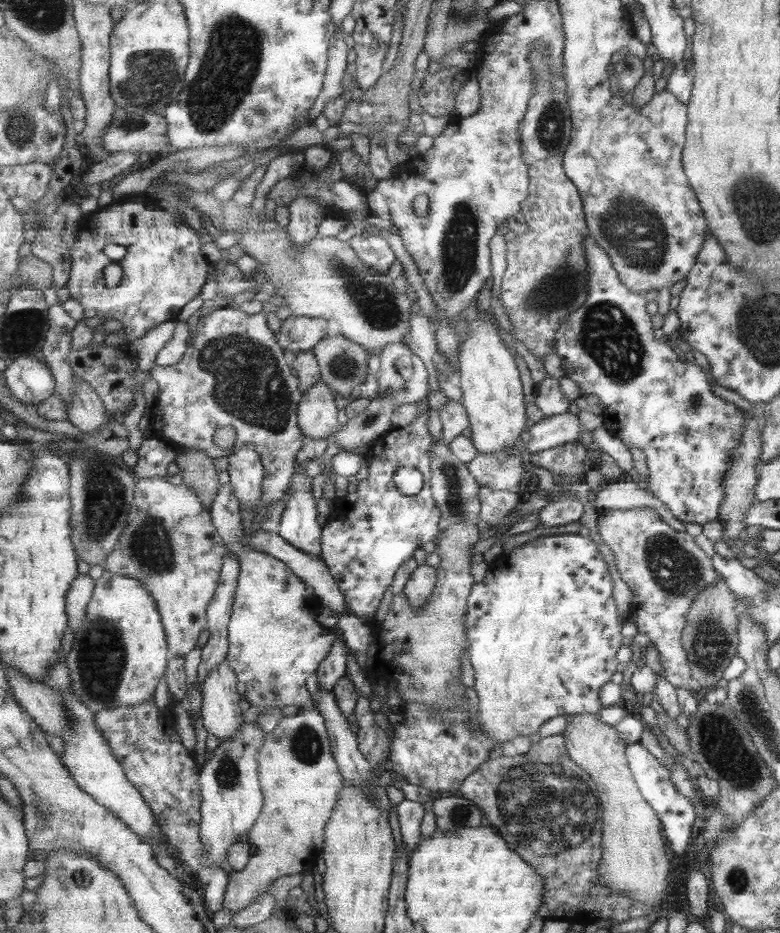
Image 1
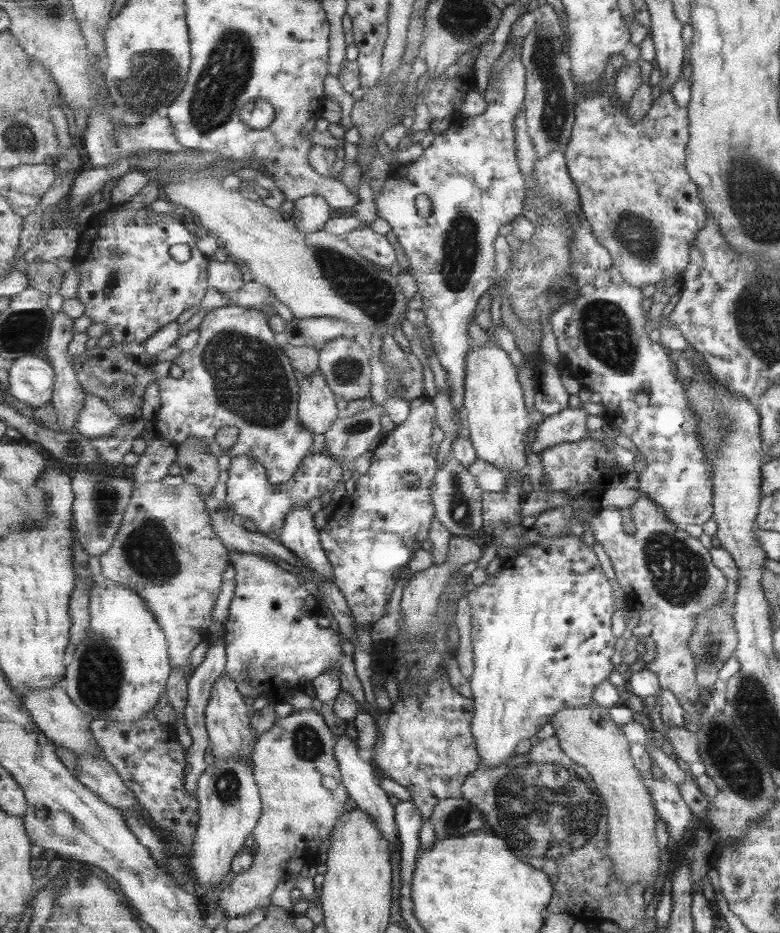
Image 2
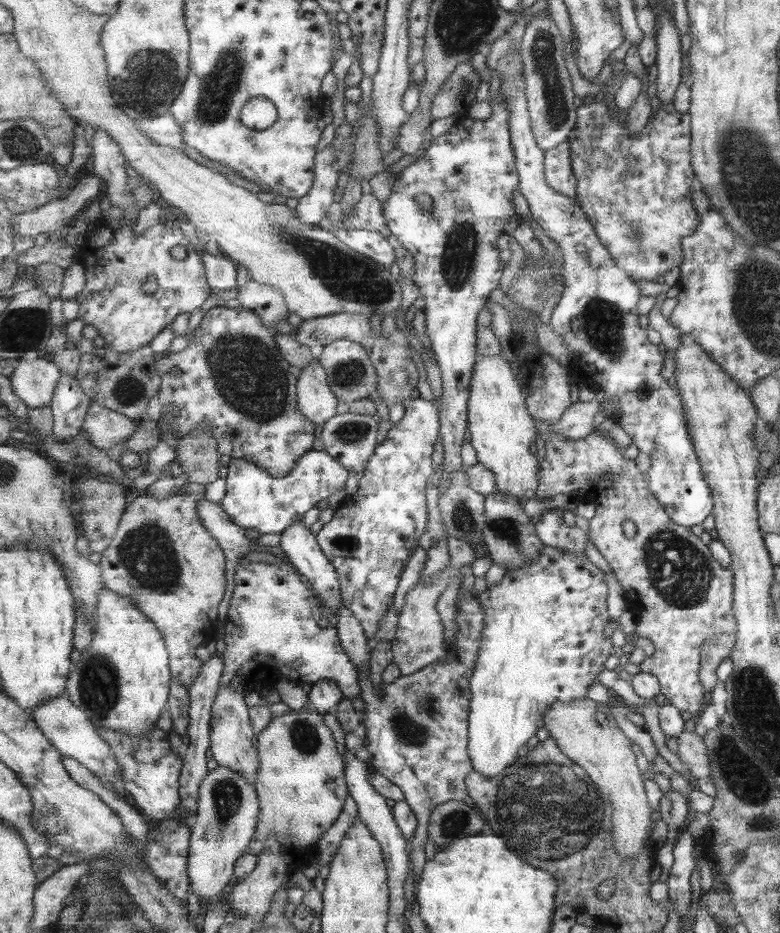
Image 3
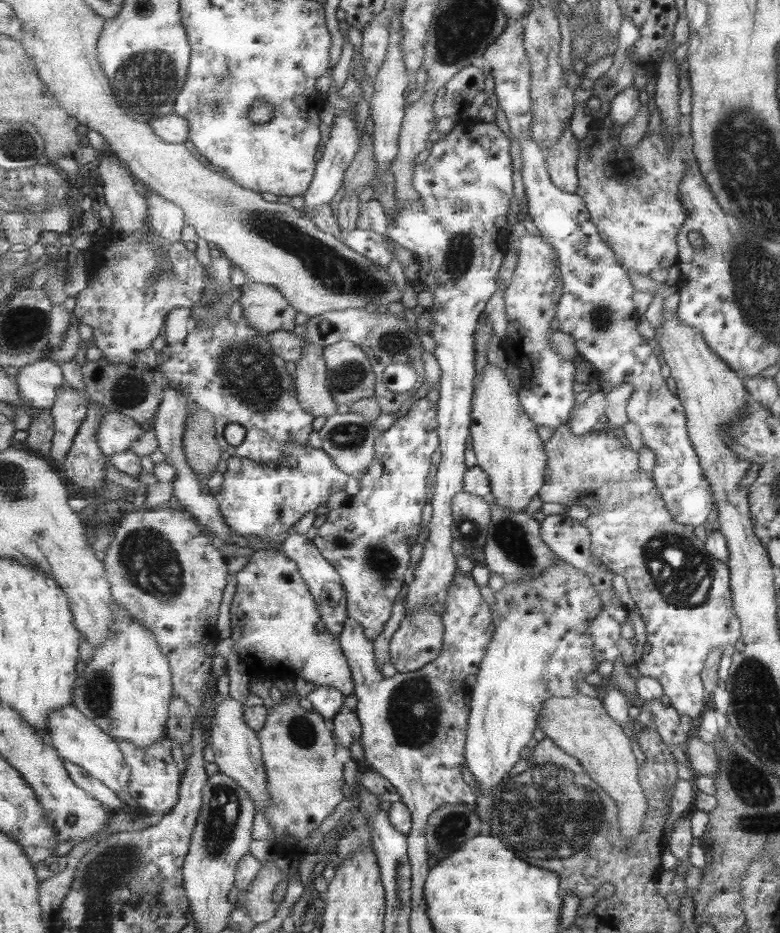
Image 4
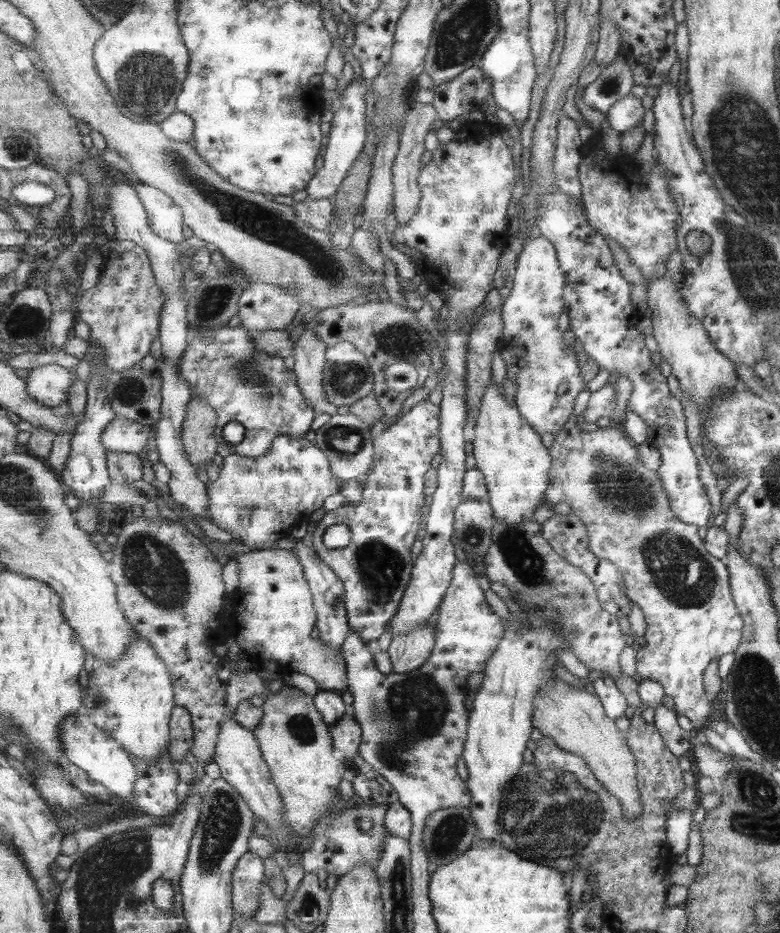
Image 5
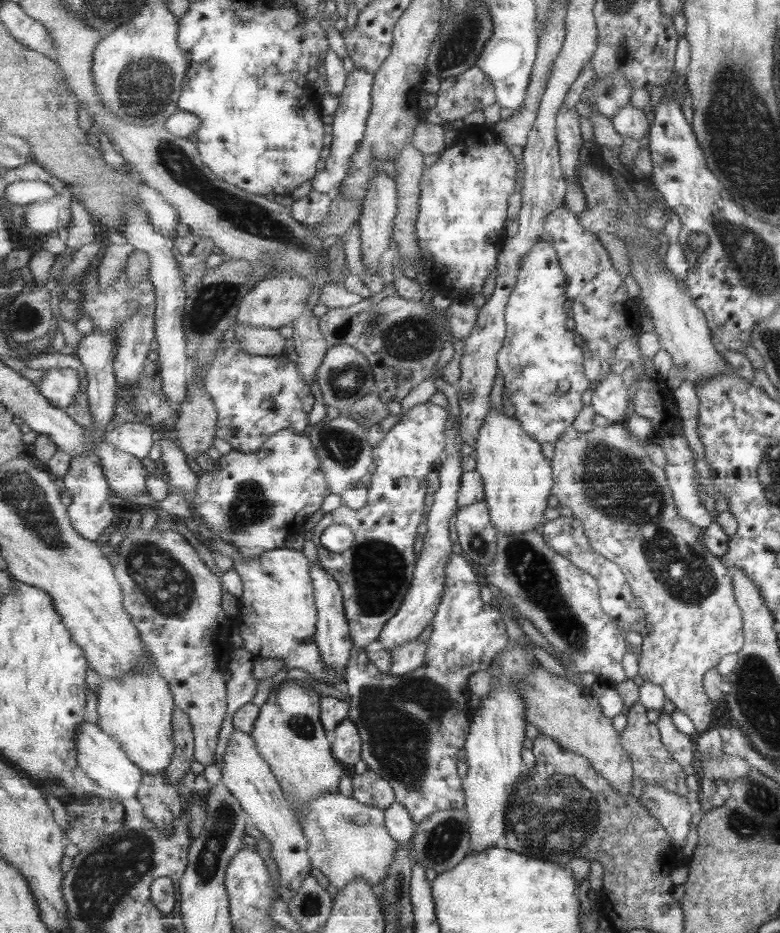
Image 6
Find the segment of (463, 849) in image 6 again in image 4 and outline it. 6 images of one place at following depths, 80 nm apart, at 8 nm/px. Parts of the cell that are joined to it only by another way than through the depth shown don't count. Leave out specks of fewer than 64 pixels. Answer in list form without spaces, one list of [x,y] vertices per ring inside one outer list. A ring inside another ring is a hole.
[[[449,804],[431,815],[426,830],[428,851],[438,861],[457,852],[468,840],[486,832],[478,811],[467,804]]]

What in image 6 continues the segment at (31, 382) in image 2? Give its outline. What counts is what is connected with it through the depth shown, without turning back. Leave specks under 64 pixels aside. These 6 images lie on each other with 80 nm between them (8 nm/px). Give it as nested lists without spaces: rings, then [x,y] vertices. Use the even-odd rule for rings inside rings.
[[[73,366],[47,369],[42,380],[37,383],[43,396],[46,396],[56,407],[68,409],[76,402],[81,393],[81,376]]]

